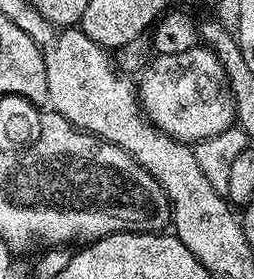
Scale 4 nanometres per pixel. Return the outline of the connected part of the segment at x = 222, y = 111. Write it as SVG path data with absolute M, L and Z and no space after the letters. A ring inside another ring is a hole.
M201 44L185 53L158 54L138 82L137 99L144 116L168 137L186 145L222 133L235 123L231 81L217 53Z

